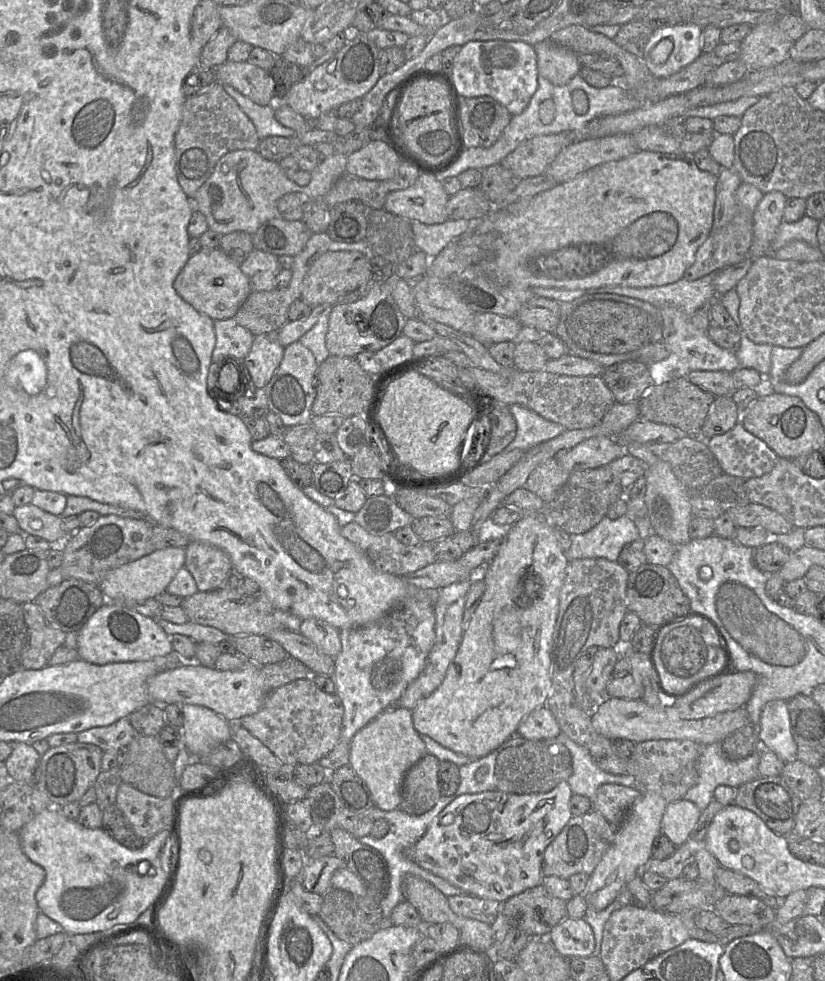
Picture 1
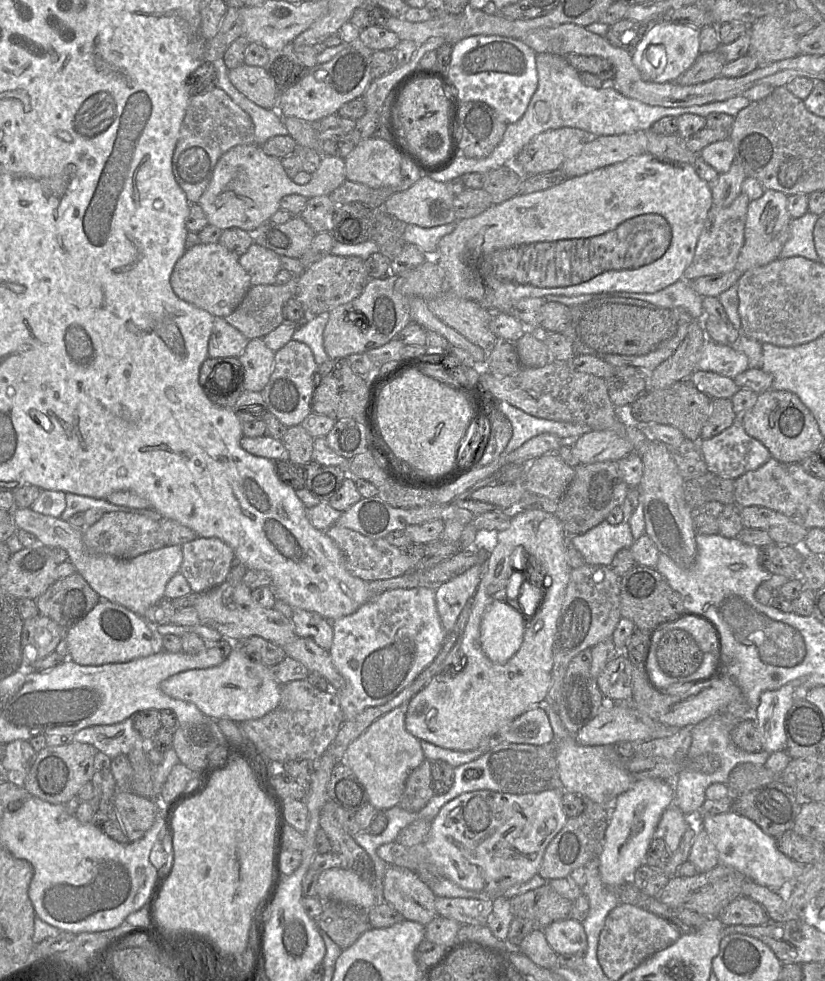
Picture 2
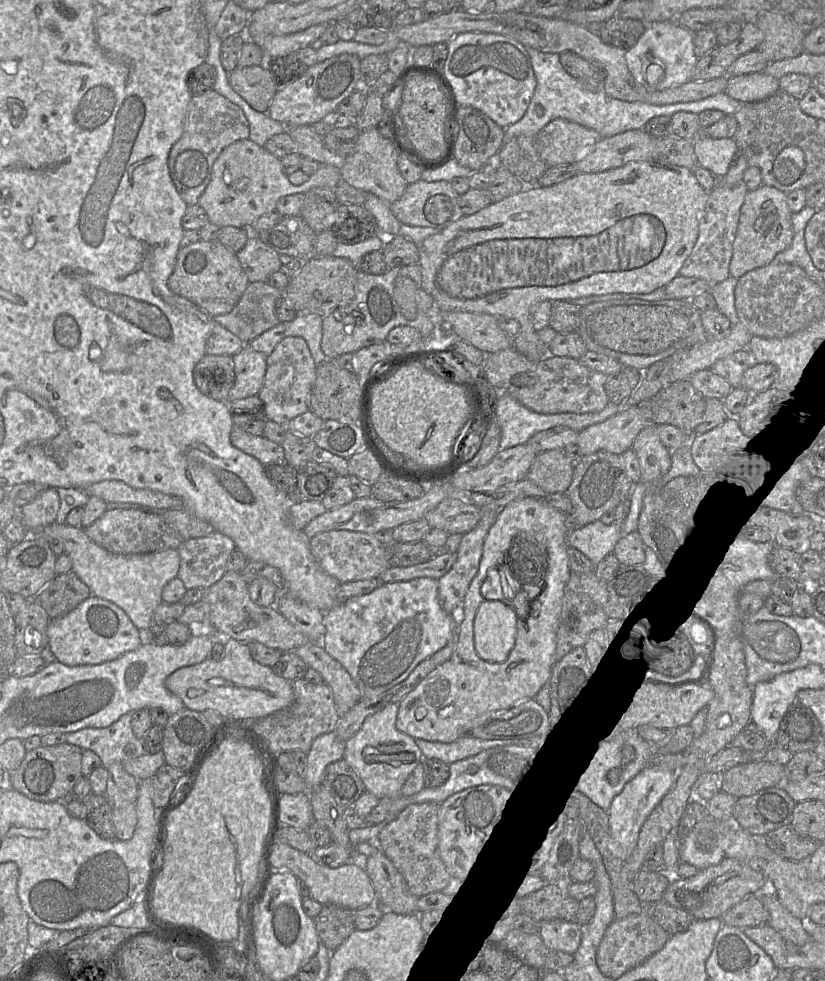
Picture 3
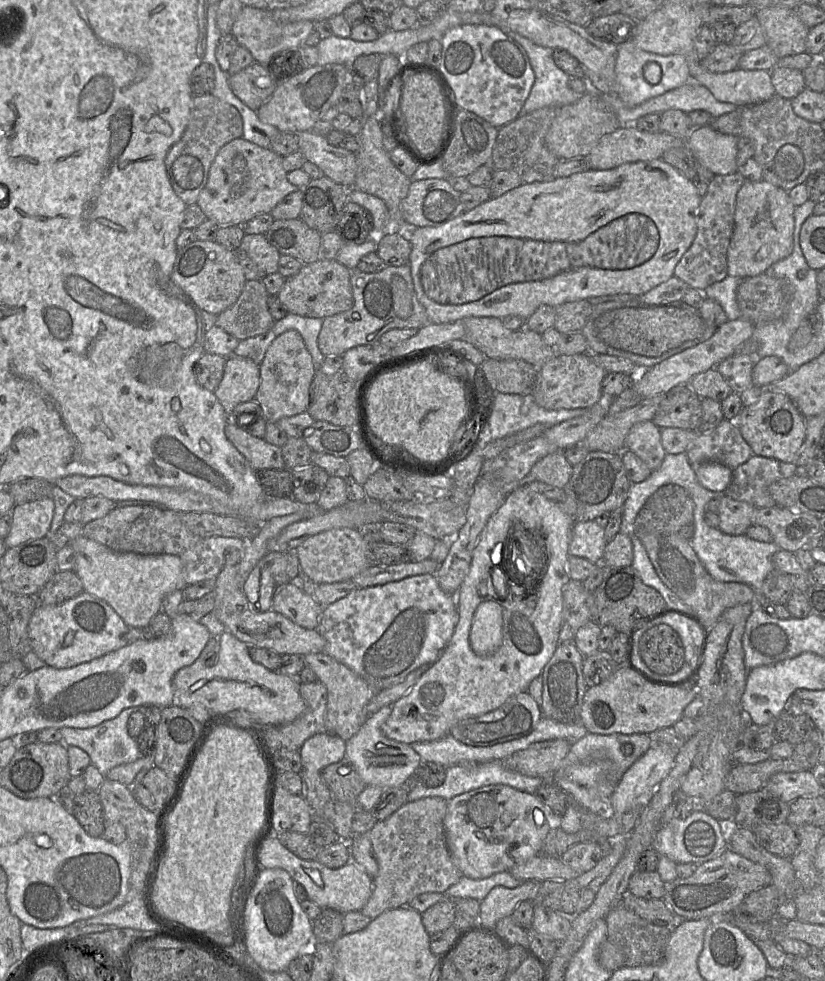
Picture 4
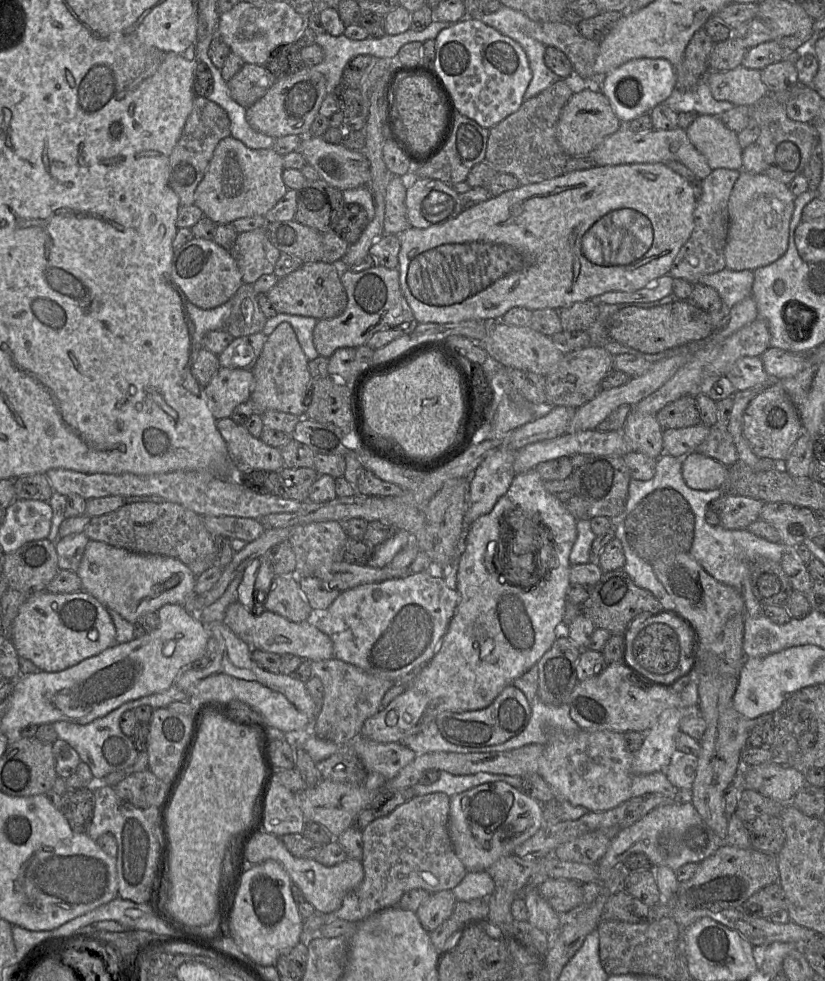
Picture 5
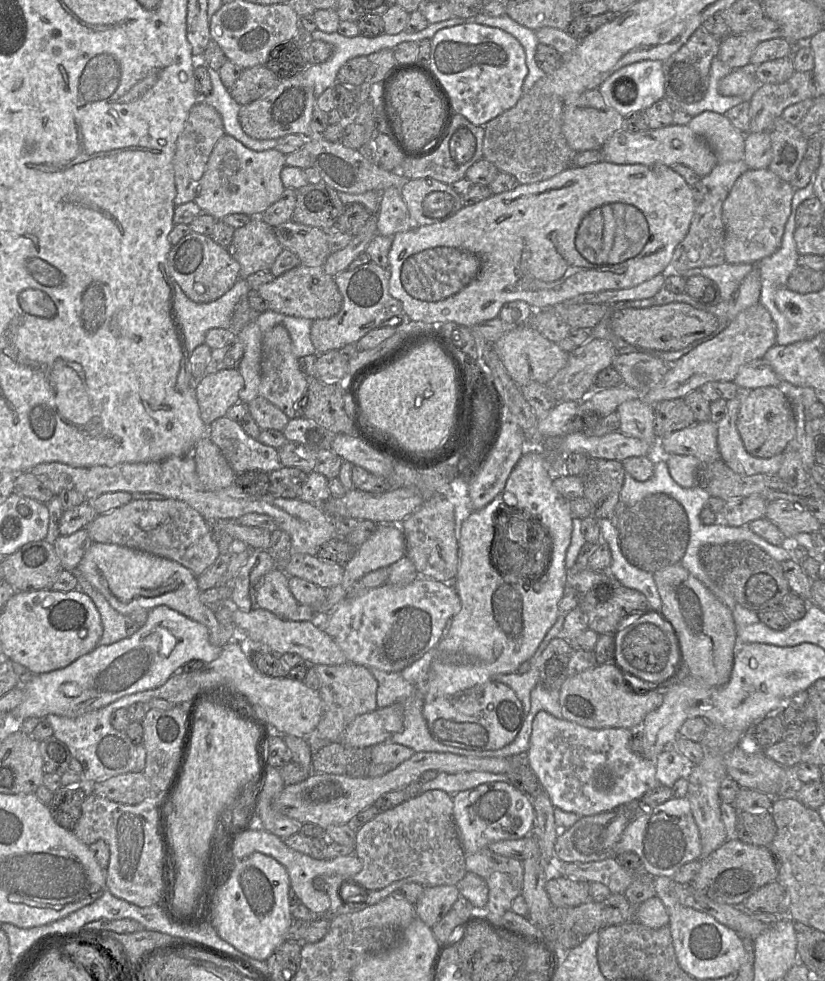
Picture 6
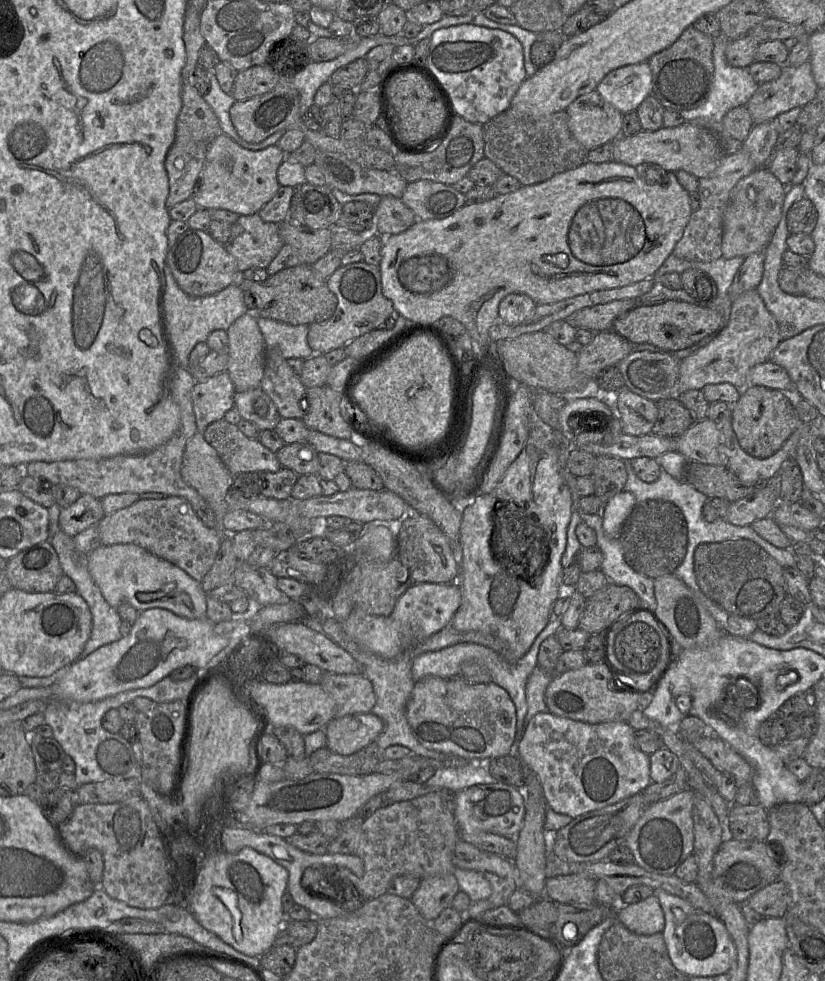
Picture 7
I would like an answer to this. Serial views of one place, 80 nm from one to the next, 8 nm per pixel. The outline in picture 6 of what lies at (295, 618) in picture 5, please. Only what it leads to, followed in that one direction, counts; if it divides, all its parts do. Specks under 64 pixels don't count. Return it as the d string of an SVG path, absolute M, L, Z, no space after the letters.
M282 569L267 573L256 588L256 601L259 608L288 619L299 608L299 602L289 589L289 576Z

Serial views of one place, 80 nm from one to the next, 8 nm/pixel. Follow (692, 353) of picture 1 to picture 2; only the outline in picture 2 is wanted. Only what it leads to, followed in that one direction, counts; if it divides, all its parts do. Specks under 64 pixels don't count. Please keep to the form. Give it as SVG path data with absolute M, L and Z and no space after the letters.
M707 339L697 361L697 369L734 379L750 367L748 357L735 346L726 346Z

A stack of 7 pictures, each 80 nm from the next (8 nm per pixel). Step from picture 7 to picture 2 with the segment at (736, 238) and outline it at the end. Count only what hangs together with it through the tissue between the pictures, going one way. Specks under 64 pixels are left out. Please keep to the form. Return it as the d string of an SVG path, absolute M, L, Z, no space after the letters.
M765 190L760 198L749 201L744 229L744 244L734 269L744 273L779 258L781 249L790 237L792 218L787 209L787 197L780 191Z

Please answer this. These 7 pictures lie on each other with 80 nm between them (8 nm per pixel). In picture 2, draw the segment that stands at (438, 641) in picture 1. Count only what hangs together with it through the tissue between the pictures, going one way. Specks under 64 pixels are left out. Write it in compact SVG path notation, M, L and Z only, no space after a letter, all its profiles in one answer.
M485 560L464 573L435 586L436 606L447 634L453 630L465 605L475 595L484 567Z

